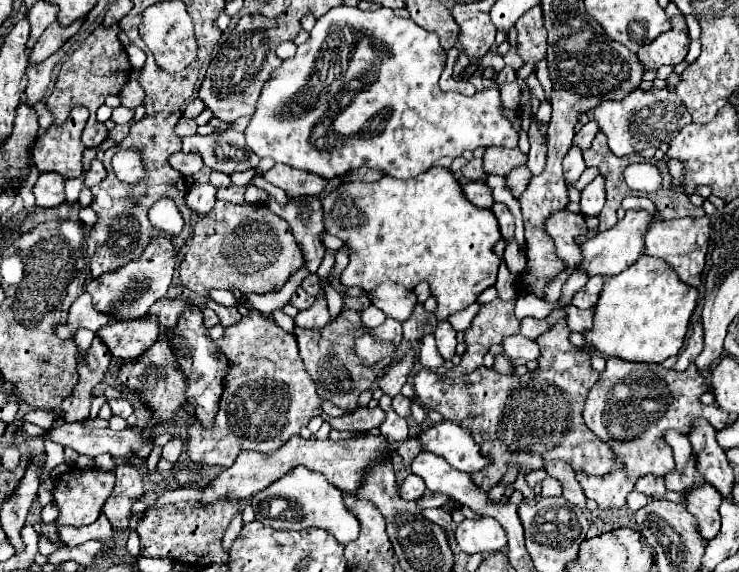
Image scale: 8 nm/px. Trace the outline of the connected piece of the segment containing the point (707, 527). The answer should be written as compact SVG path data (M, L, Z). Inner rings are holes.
M703 483L699 487L693 487L687 495L687 511L697 519L699 533L705 541L713 539L719 533L719 505L721 505L721 495L713 485Z

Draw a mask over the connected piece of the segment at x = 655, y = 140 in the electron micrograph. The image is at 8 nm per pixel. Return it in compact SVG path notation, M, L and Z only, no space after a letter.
M635 89L621 101L603 101L597 105L597 109L591 111L591 115L597 121L599 131L607 135L609 149L617 157L669 143L687 123L691 123L691 115L687 113L685 105L681 105L681 99L669 89Z

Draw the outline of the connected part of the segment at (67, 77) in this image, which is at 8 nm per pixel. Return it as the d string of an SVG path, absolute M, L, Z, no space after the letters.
M119 25L97 27L63 63L55 89L53 89L51 97L47 97L47 107L53 111L55 123L57 123L57 117L69 115L69 111L75 105L85 105L89 109L89 123L83 133L83 143L87 147L97 147L107 137L107 127L95 119L95 111L99 105L103 105L107 95L117 95L121 91L121 87L125 85L125 81L131 73L131 65L129 65L125 47L121 45L121 41L117 37L119 29Z

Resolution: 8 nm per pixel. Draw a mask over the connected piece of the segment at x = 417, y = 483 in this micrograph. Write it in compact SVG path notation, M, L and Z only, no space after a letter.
M409 473L407 479L405 479L405 481L401 483L401 487L399 487L401 499L405 499L405 501L415 501L415 499L419 499L419 497L423 495L423 491L425 491L425 483L421 481L421 477L417 477L417 475L413 475L413 473Z

